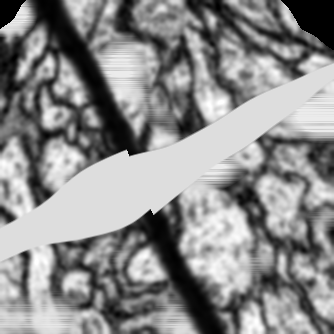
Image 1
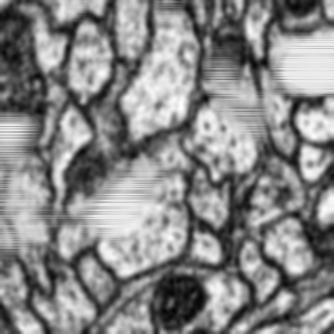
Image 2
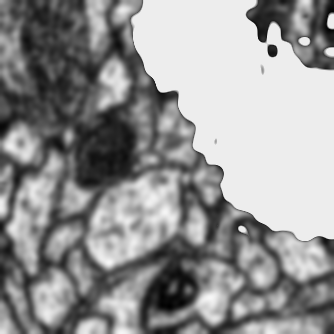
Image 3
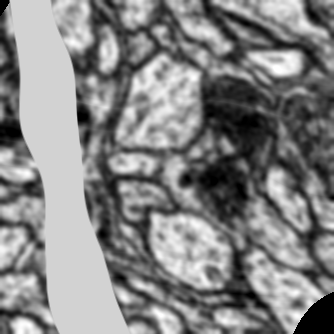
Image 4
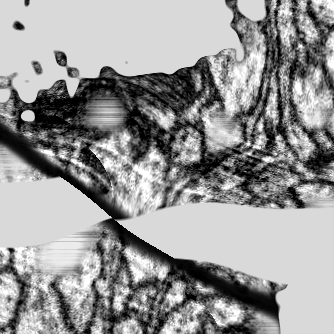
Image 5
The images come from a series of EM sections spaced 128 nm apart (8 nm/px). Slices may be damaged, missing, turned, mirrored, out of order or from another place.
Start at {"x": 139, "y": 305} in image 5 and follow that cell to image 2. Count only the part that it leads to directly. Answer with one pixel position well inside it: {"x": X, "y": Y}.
{"x": 97, "y": 280}

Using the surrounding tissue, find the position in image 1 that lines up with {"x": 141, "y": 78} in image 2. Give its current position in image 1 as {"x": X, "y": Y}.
{"x": 236, "y": 248}

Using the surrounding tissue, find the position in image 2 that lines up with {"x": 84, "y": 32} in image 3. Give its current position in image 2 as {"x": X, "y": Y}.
{"x": 49, "y": 69}

